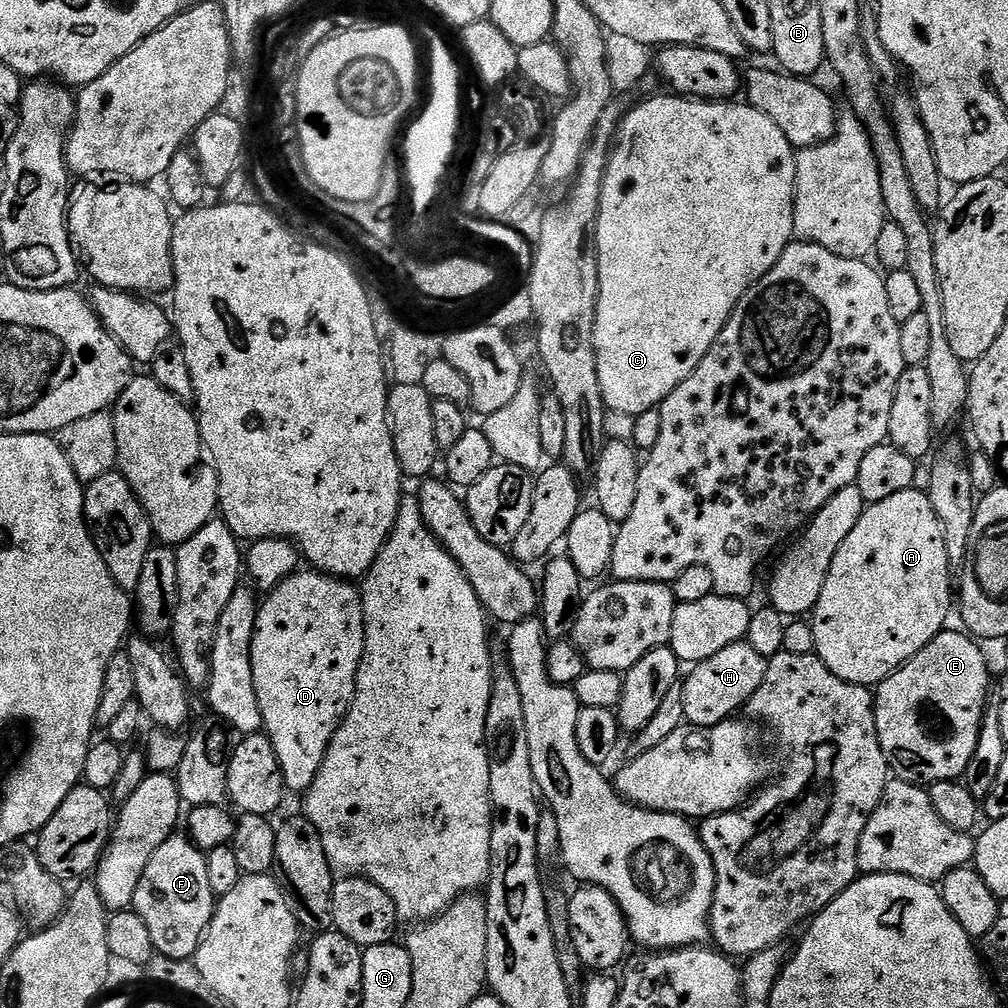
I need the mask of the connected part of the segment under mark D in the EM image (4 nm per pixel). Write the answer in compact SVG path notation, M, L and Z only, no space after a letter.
M297 570L281 580L280 585L263 597L256 614L256 629L252 639L252 669L254 670L254 690L258 694L258 706L262 710L264 719L263 731L268 740L274 746L274 754L278 758L278 766L282 770L285 789L289 793L303 794L308 791L322 762L326 750L330 746L332 736L340 723L344 721L344 715L348 713L352 705L352 695L356 692L356 675L360 669L360 663L364 657L364 603L360 597L361 589L355 583L340 579L339 576L325 576L323 572L315 570Z

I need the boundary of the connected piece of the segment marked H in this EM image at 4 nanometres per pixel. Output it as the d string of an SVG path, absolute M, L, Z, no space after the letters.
M747 642L731 644L726 650L718 650L710 658L701 660L691 669L692 672L683 677L684 693L682 706L685 721L693 728L712 728L722 721L735 717L736 712L745 707L748 699L762 686L762 678L766 678L768 660L758 650L754 650Z

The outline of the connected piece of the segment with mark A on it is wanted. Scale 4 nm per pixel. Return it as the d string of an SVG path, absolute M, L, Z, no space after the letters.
M911 487L894 494L894 498L865 507L858 526L854 526L854 530L846 534L846 542L838 546L822 594L810 613L815 655L834 675L851 684L880 685L890 673L900 669L918 650L945 631L948 607L954 604L954 584L948 581L948 551L938 514L934 514L927 491L916 491Z

